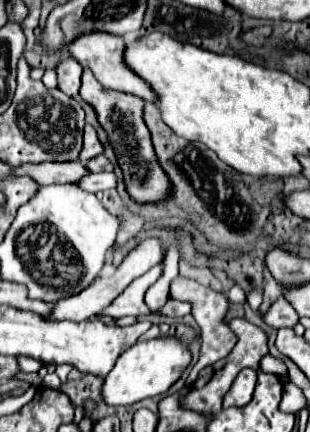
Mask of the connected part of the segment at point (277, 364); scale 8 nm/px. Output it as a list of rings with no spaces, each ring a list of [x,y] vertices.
[[[266,355],[266,357],[262,359],[260,367],[262,367],[262,371],[274,373],[274,375],[278,375],[278,377],[284,377],[284,375],[286,375],[286,365],[284,365],[284,361],[282,361],[282,359],[276,359],[276,357],[272,357],[272,355]]]

